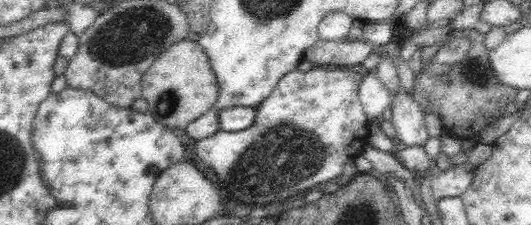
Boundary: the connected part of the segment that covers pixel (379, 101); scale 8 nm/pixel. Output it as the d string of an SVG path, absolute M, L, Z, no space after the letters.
M376 71L365 74L359 85L358 97L360 98L365 114L370 121L383 118L382 114L390 107L392 97L389 89L378 78Z

